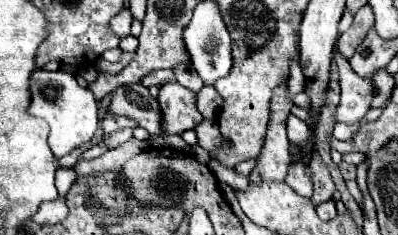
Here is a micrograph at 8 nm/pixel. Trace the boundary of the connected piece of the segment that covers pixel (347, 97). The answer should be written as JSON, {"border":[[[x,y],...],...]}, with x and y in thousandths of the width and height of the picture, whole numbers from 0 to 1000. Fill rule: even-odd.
{"border":[[[842,217],[842,268],[862,336],[862,421],[847,455],[847,515],[897,523],[932,455],[932,421],[947,404],[947,379],[932,336],[907,336],[887,311],[872,251],[857,251]]]}

